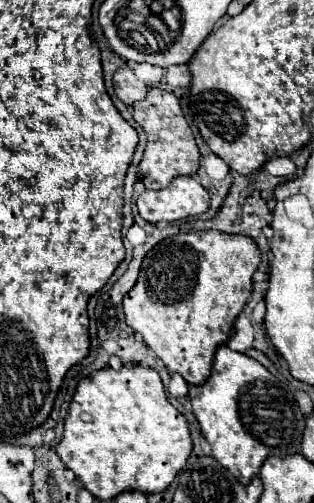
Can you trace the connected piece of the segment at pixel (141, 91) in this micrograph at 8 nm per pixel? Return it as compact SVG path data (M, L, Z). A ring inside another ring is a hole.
M122 65L114 73L114 91L120 101L124 101L126 105L132 105L146 97L148 87L140 79L136 79L134 71L128 65Z

